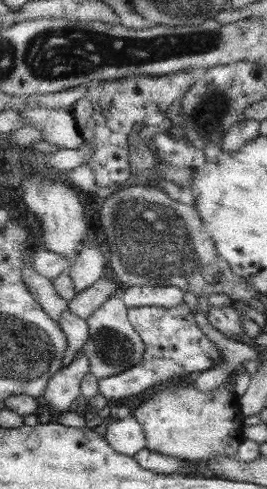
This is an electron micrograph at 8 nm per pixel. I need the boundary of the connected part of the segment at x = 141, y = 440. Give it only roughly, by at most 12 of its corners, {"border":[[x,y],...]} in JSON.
{"border":[[134,414],[111,421],[105,437],[132,457],[148,448],[147,433]]}

